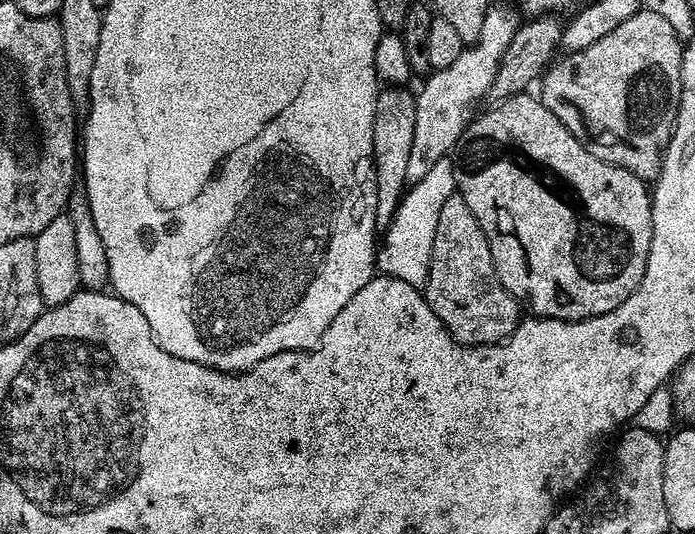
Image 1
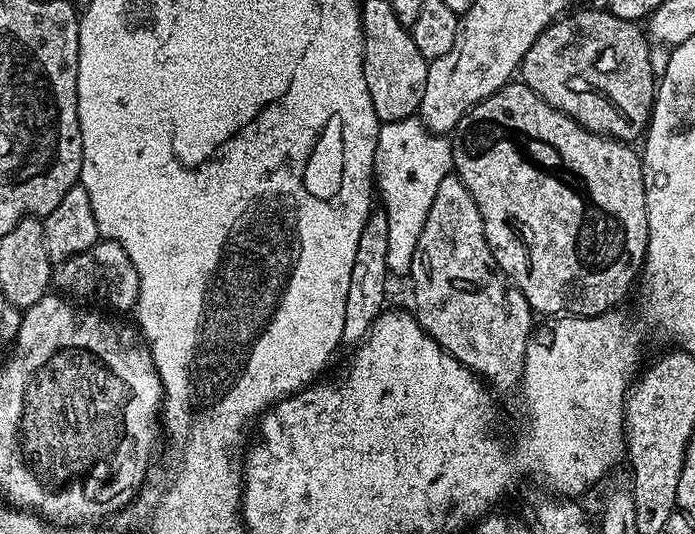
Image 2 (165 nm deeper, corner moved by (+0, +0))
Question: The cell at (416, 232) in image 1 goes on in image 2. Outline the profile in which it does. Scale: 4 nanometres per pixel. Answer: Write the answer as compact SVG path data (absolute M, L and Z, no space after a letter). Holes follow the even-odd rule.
M416 116L381 123L372 170L378 200L384 203L381 205L386 214L388 270L393 277L407 277L412 271L414 250L422 226L426 226L426 214L430 214L434 194L442 178L453 171L451 139L431 132Z

